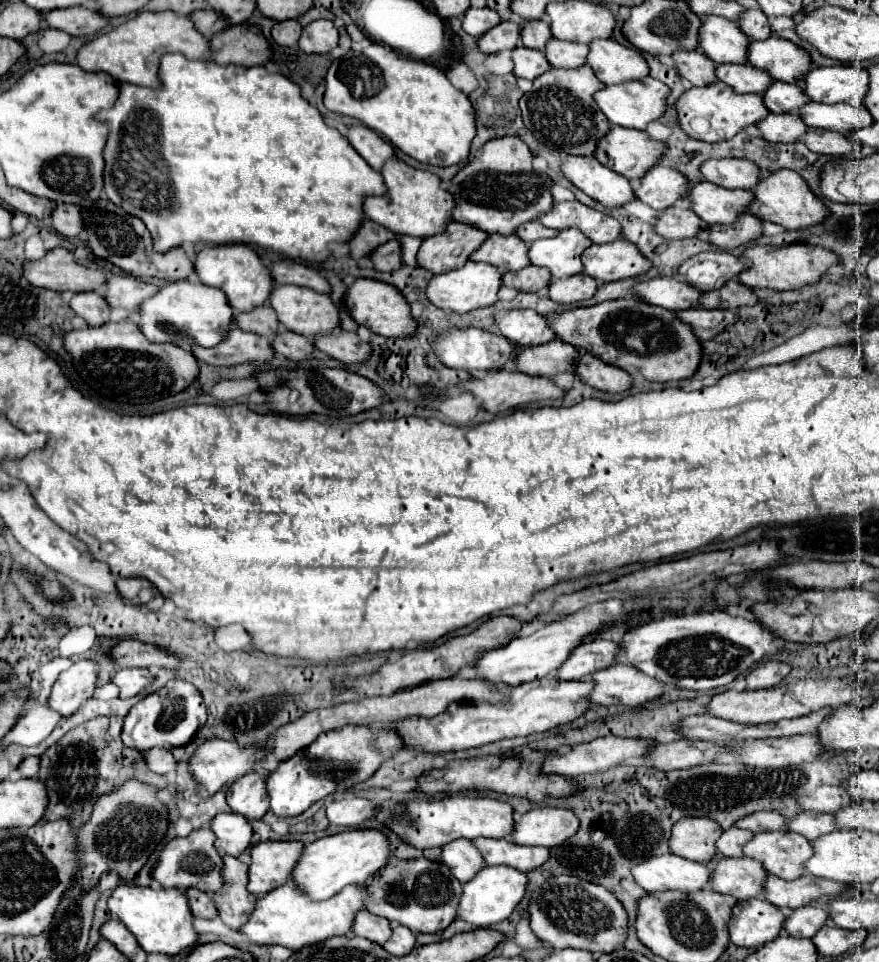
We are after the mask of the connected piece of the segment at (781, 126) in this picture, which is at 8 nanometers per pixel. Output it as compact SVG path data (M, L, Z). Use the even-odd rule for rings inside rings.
M786 112L786 114L768 114L764 122L758 124L762 136L768 142L798 142L800 136L806 134L808 126L802 122L800 114Z

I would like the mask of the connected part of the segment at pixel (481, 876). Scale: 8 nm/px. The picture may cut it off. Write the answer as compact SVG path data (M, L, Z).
M486 866L470 882L464 884L462 900L458 906L458 918L474 924L476 928L488 928L496 922L502 922L514 912L518 902L524 898L526 884L528 884L528 876L516 868Z

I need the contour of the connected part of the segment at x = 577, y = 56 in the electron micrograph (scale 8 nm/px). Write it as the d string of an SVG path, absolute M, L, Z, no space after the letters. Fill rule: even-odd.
M550 40L546 50L544 50L548 62L554 68L576 68L586 64L586 56L588 56L588 46L584 44L572 44L572 42L564 42L564 40Z

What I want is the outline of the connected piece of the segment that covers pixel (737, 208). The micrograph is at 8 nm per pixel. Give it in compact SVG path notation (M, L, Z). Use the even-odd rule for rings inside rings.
M704 180L690 188L684 204L708 224L734 224L752 200L752 190L728 190Z

